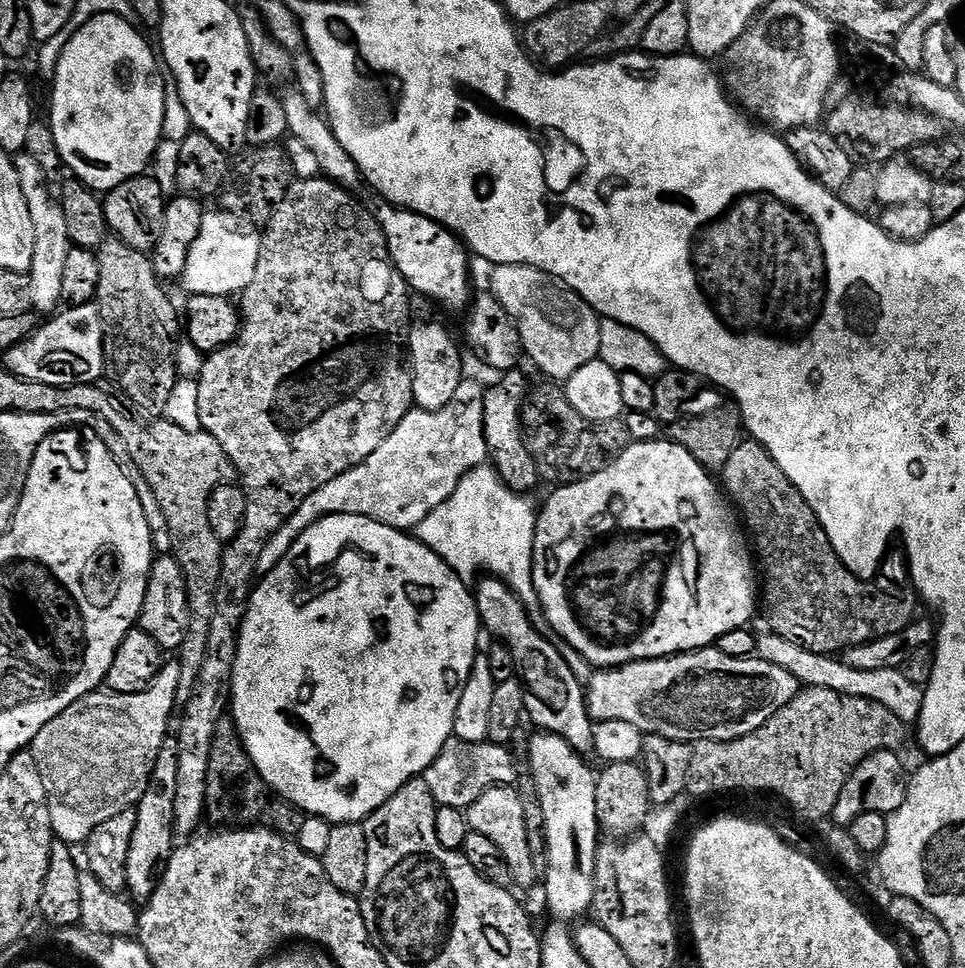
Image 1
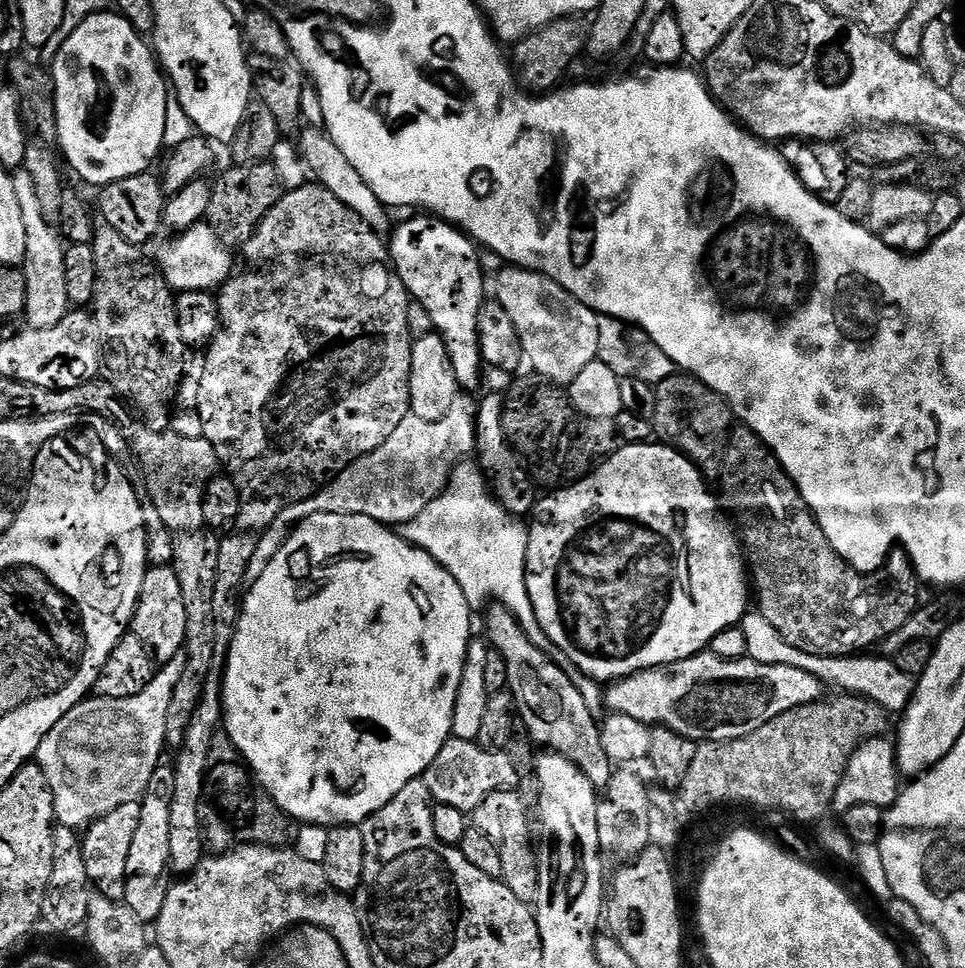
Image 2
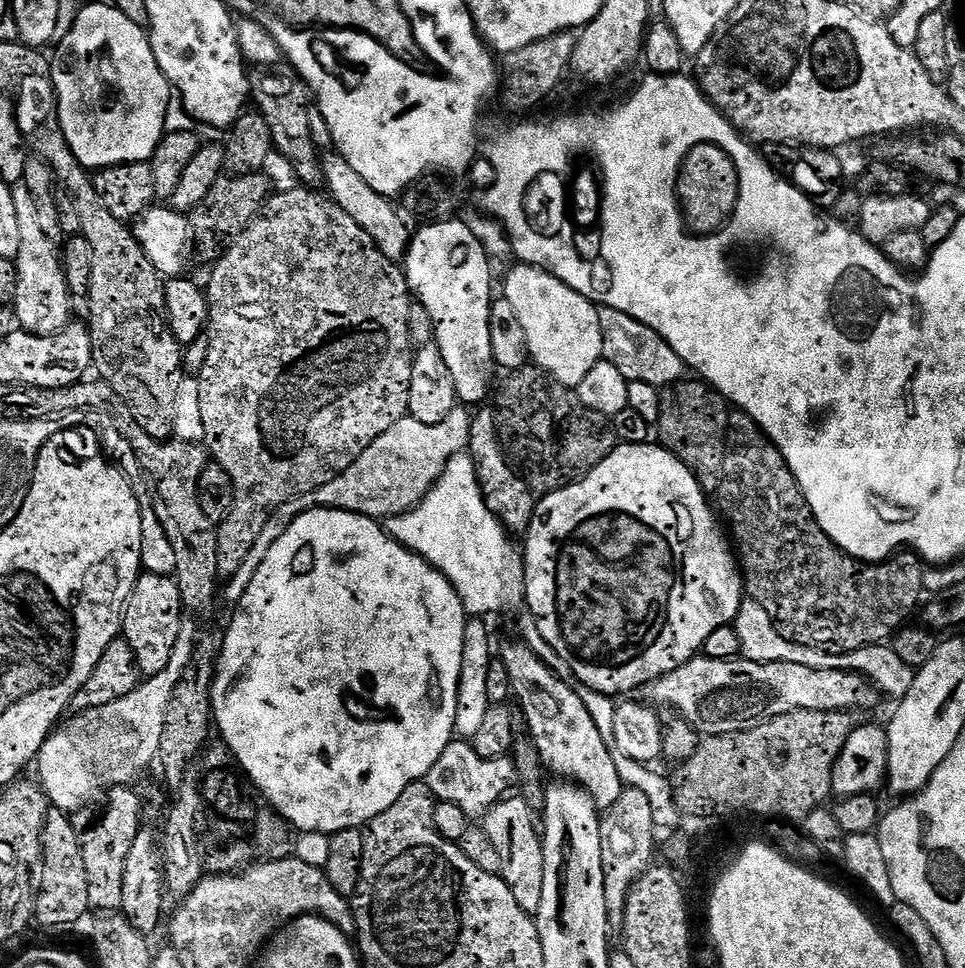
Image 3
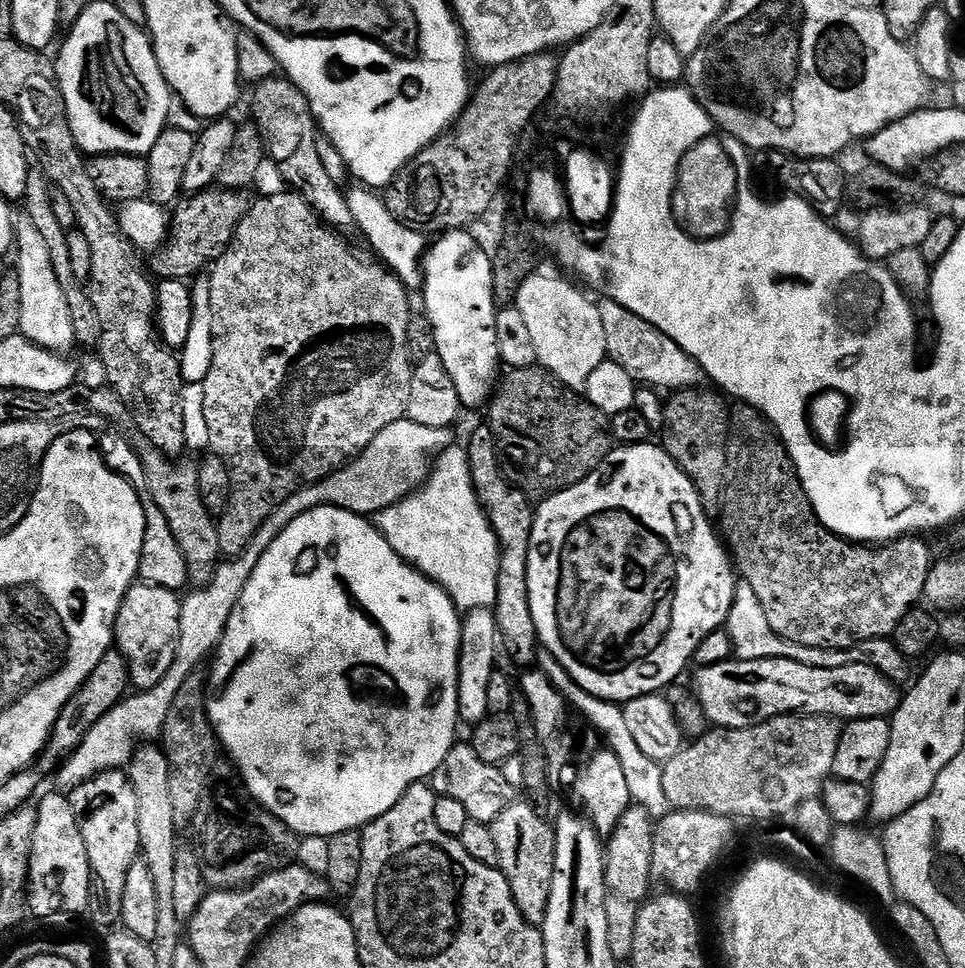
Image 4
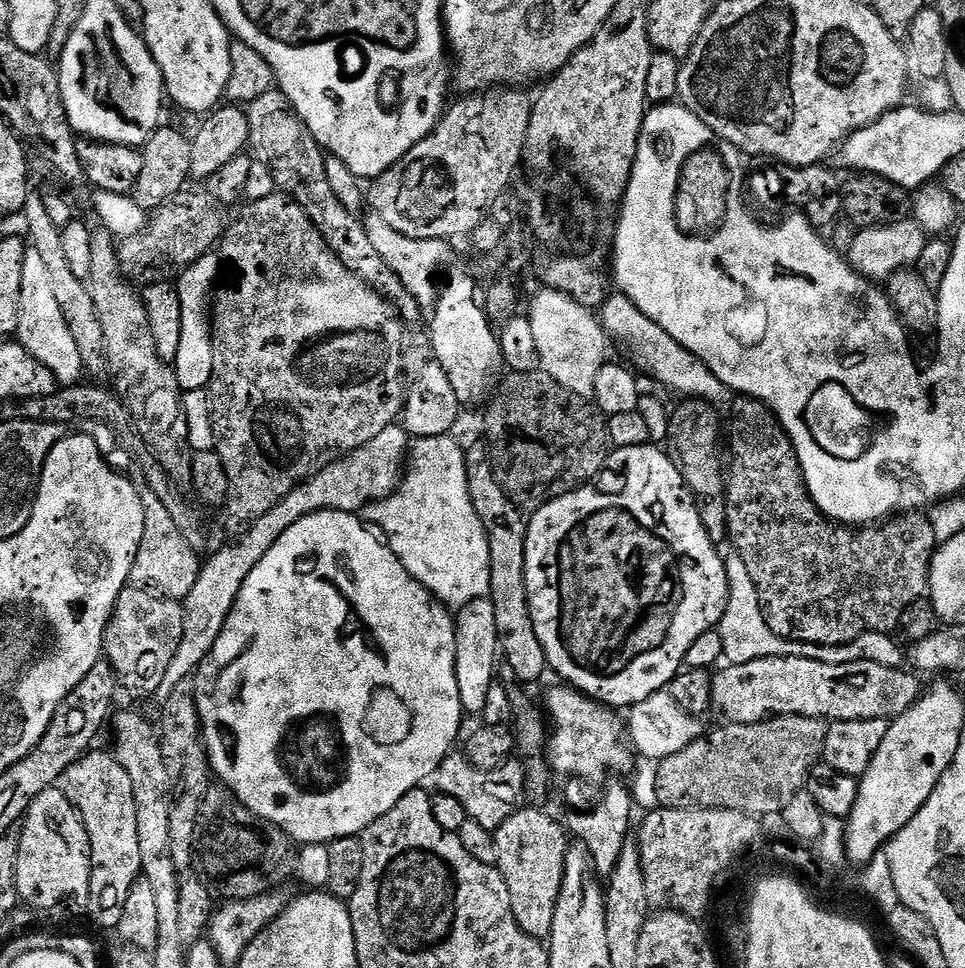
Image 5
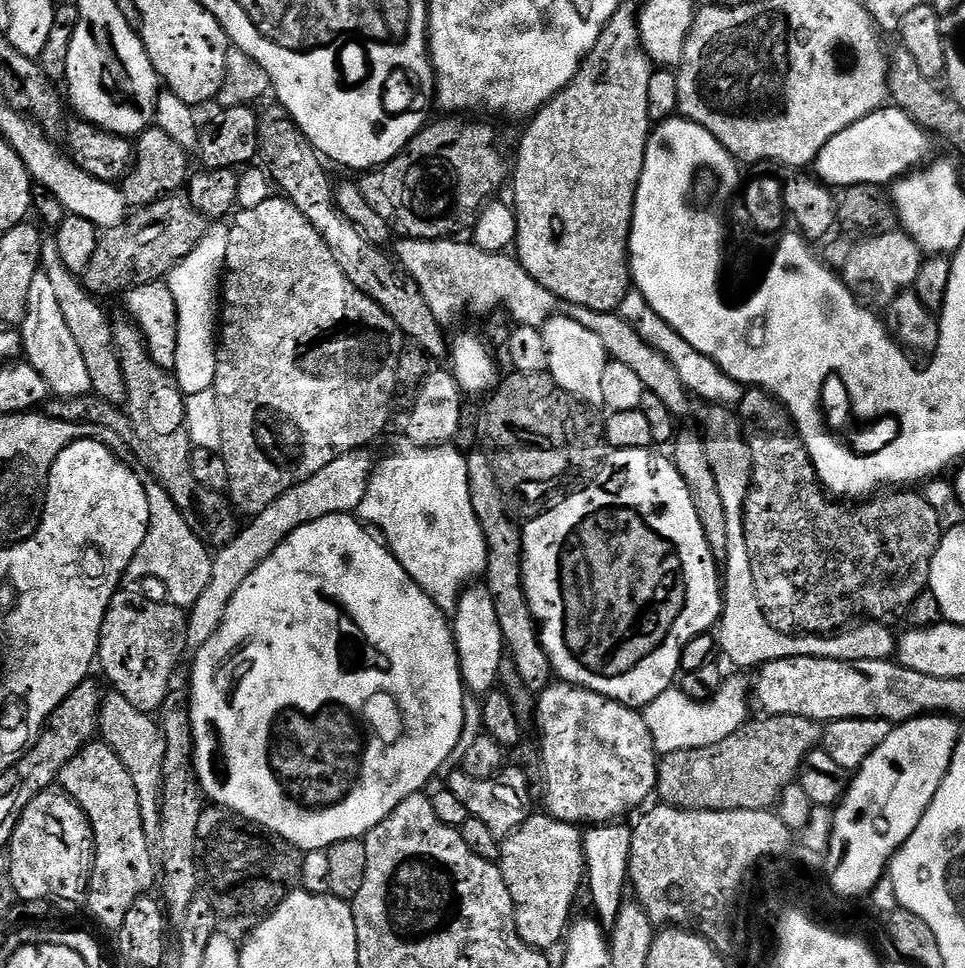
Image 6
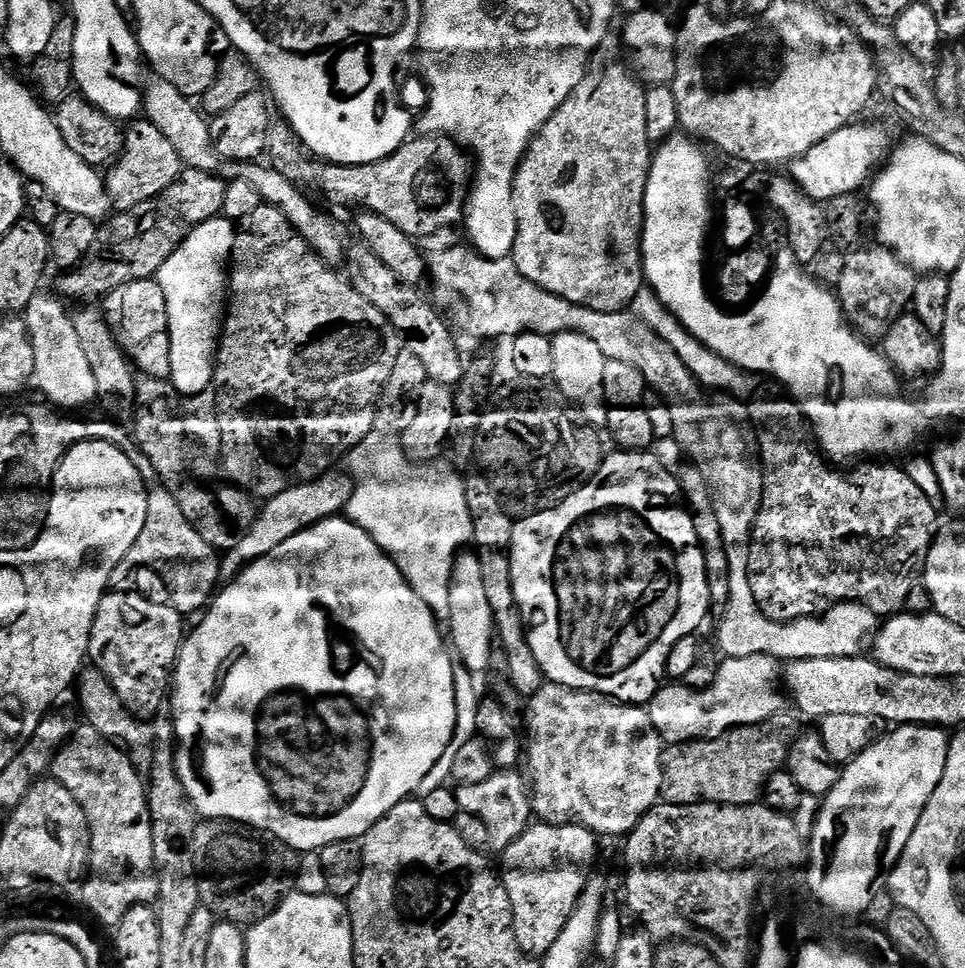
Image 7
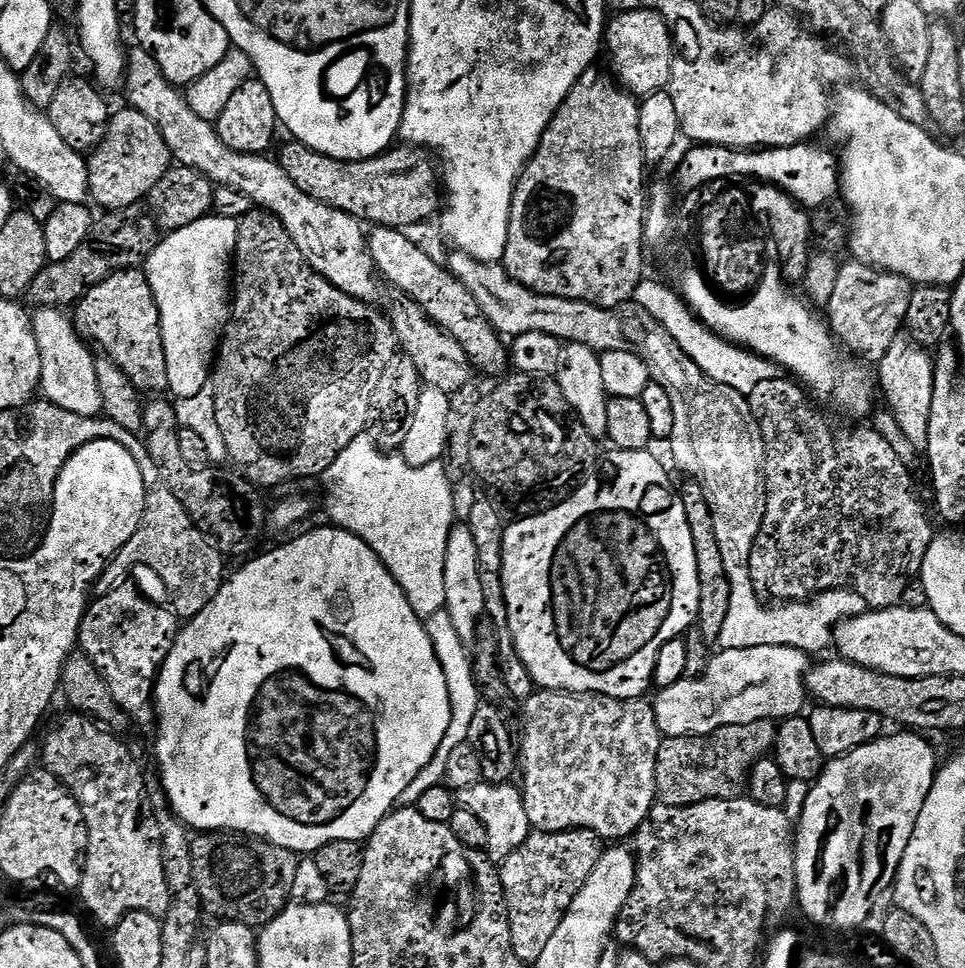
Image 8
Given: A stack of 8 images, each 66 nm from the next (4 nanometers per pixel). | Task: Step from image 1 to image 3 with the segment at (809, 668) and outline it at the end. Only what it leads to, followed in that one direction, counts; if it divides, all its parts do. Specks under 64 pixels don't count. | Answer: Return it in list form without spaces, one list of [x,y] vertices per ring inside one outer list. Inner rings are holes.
[[[745,598],[740,601],[740,609],[736,615],[734,626],[738,630],[740,656],[745,660],[753,660],[759,664],[773,664],[774,662],[790,662],[798,666],[810,666],[814,670],[840,670],[856,672],[875,684],[877,692],[885,697],[893,696],[893,701],[900,701],[903,696],[910,694],[910,686],[914,686],[917,669],[906,666],[898,654],[887,643],[871,644],[853,652],[833,654],[821,652],[818,648],[807,648],[798,642],[790,642],[782,638],[780,631],[774,626],[770,614],[762,610],[757,600]]]

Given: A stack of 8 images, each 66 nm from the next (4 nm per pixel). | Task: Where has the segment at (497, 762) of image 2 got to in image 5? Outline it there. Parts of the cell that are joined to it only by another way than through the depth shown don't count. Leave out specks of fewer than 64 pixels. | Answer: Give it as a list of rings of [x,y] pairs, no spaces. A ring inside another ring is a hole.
[[[449,754],[438,766],[434,777],[436,792],[450,794],[466,809],[469,820],[486,826],[486,830],[495,832],[518,811],[524,795],[524,771],[518,762],[509,762],[499,772],[478,770],[478,766],[471,764],[463,754]],[[457,755],[457,756],[456,756]]]

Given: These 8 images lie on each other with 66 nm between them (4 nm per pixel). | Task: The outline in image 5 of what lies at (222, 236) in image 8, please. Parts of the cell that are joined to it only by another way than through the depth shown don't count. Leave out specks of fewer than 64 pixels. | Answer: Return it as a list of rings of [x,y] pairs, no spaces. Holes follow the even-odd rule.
[[[211,251],[198,258],[178,277],[178,291],[182,306],[182,343],[178,346],[174,367],[181,393],[184,394],[193,394],[200,389],[207,389],[212,382],[214,350],[212,349],[210,297],[213,295],[214,285],[221,272],[222,261],[215,251]]]

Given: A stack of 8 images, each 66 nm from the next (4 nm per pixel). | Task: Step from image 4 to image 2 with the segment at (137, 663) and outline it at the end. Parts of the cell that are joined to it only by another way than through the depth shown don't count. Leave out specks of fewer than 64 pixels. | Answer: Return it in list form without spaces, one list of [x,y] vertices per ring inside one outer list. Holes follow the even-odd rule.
[[[152,566],[144,575],[136,612],[132,615],[131,635],[142,640],[142,646],[157,665],[170,662],[184,650],[186,638],[186,605],[182,602],[182,586],[178,574],[170,566]]]

